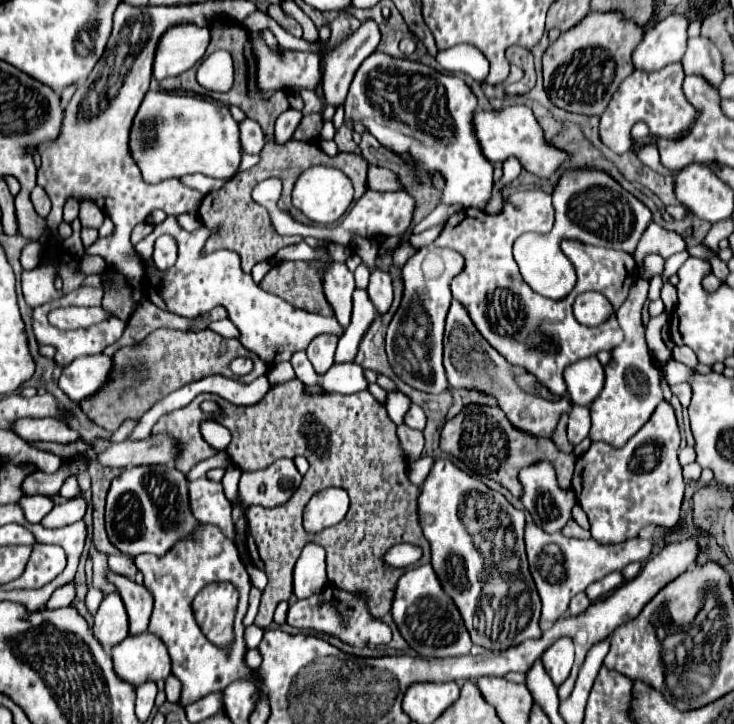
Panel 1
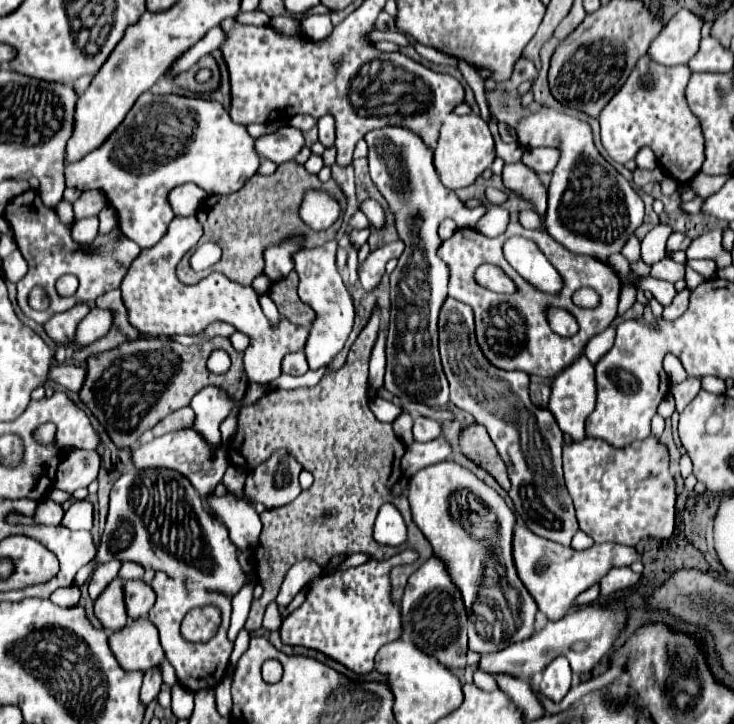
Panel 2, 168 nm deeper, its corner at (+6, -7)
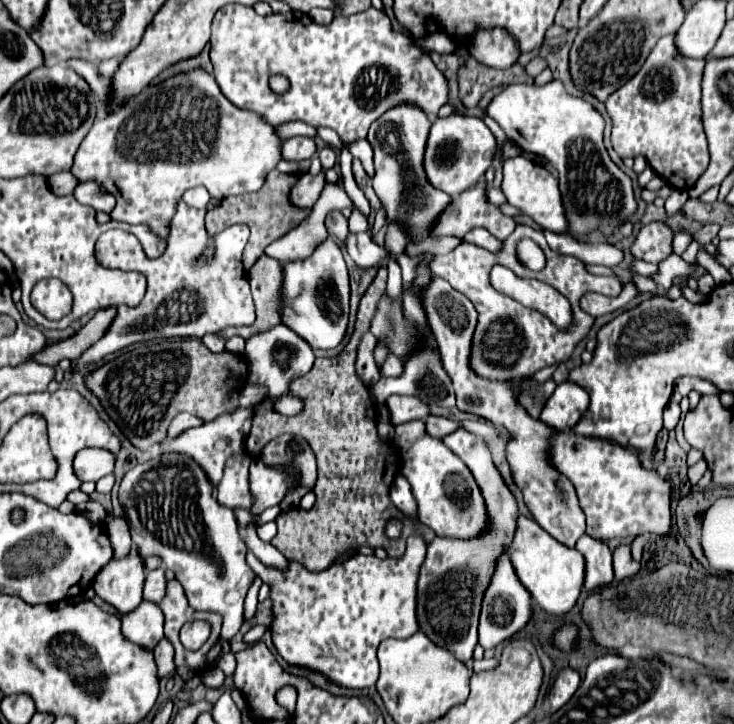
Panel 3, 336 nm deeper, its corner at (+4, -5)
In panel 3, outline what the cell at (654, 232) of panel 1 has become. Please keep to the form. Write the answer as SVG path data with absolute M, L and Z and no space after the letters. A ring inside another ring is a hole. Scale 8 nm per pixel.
M704 225L702 229L698 229L694 235L692 235L692 239L694 241L698 241L700 245L708 245L708 243L712 243L712 239L718 235L718 225Z

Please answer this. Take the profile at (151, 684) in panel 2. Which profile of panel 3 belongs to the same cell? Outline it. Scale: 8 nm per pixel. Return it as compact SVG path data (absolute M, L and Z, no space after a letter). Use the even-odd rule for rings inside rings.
M162 639L156 645L156 649L154 649L154 661L158 665L158 677L160 679L170 675L174 671L174 649L172 649L172 645L166 639Z

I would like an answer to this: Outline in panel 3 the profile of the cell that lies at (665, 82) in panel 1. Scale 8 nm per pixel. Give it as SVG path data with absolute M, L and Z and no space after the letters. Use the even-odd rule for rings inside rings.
M674 35L662 37L642 69L606 101L612 119L612 147L624 157L646 157L668 185L690 189L708 167L708 143L702 127L700 81L702 59L678 57Z

